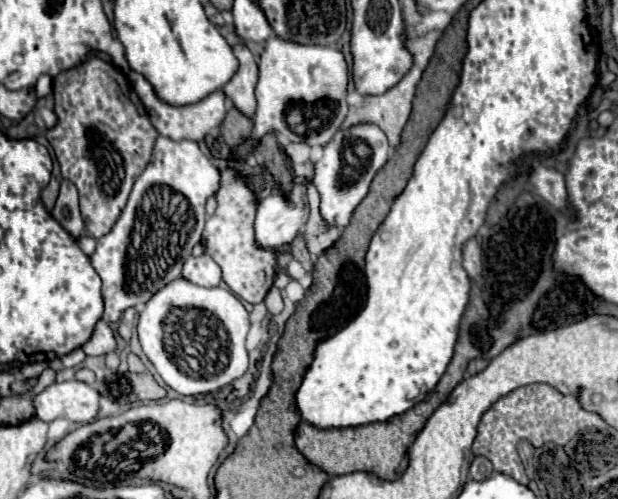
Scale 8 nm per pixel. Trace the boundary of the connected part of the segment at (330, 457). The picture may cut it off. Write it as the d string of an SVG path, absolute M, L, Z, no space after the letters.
M450 362L444 380L418 404L414 410L398 418L390 418L390 422L374 422L370 426L356 426L354 430L318 430L306 422L300 422L294 432L294 446L298 452L314 466L318 466L328 476L340 476L350 472L370 472L382 480L398 480L406 470L406 448L418 436L426 418L450 396L456 382L462 380L466 366L458 366L458 362Z

